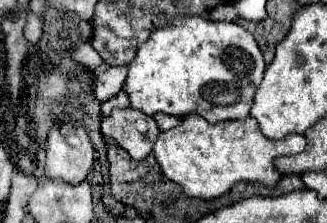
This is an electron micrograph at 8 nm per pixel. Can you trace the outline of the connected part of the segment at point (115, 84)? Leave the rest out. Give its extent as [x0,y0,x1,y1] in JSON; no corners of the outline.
[96,66,128,102]

